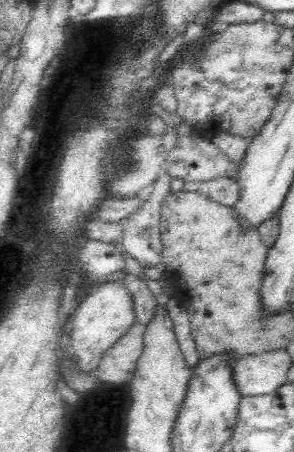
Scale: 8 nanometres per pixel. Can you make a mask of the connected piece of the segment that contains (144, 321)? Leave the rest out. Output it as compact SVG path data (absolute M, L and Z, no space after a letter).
M125 269L121 272L125 273L125 275L127 273L120 281L127 286L127 290L132 295L131 299L133 300L136 321L146 327L155 317L155 311L157 311L158 307L157 299L151 293L151 290L147 288L145 282L139 280L137 276L129 274Z

